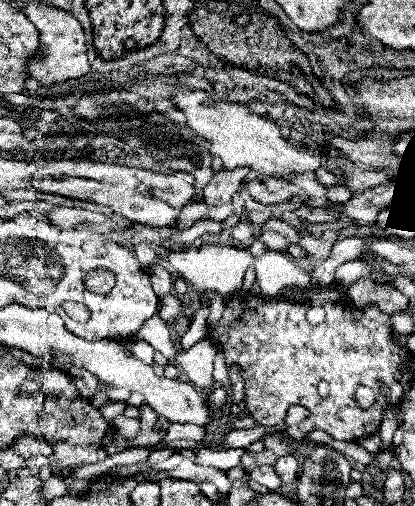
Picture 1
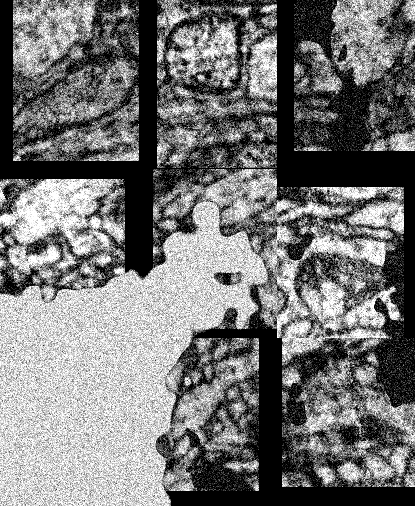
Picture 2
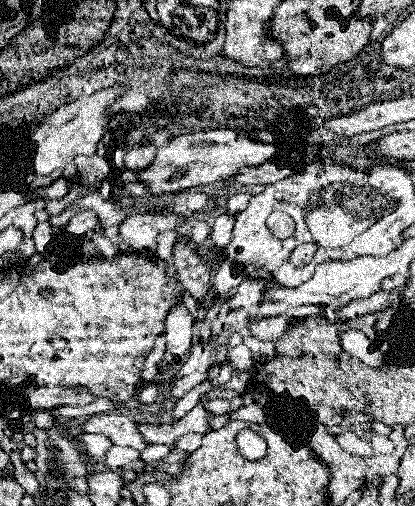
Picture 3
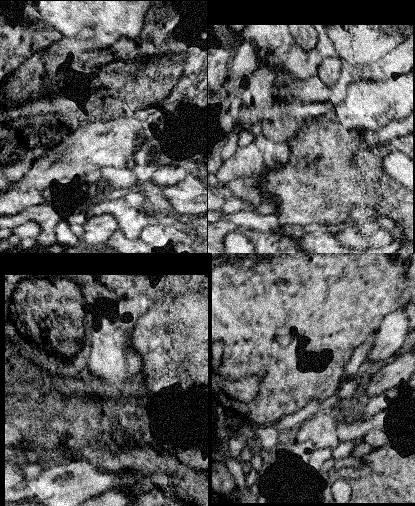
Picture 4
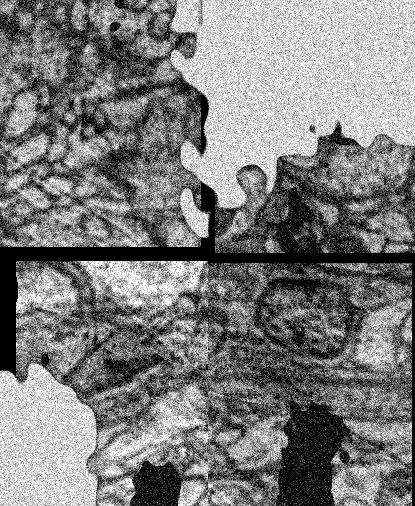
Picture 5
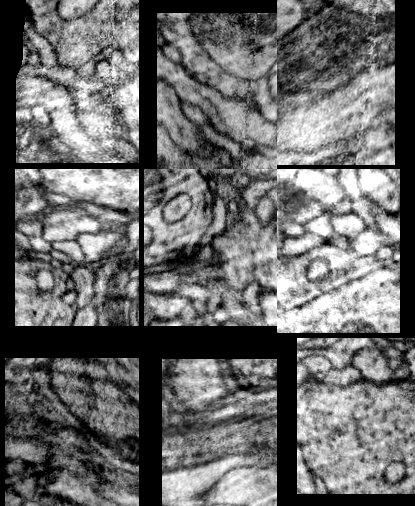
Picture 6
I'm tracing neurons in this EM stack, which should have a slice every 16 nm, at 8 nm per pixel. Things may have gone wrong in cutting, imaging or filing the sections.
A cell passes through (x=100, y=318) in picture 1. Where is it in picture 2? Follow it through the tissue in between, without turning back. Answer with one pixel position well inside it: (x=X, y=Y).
(x=361, y=282)

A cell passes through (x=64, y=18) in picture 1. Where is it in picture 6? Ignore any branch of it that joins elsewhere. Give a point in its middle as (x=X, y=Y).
(x=195, y=387)

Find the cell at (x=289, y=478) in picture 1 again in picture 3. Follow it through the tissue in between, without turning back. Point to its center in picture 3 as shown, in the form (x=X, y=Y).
(x=93, y=444)

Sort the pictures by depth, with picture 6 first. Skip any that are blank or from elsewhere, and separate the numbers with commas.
6, 5, 4, 3, 2, 1

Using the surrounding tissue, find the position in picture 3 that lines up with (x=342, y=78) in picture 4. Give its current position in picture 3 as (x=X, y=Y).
(x=313, y=260)

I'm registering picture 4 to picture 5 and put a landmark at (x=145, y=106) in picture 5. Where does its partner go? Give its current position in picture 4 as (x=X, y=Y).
(x=297, y=121)

